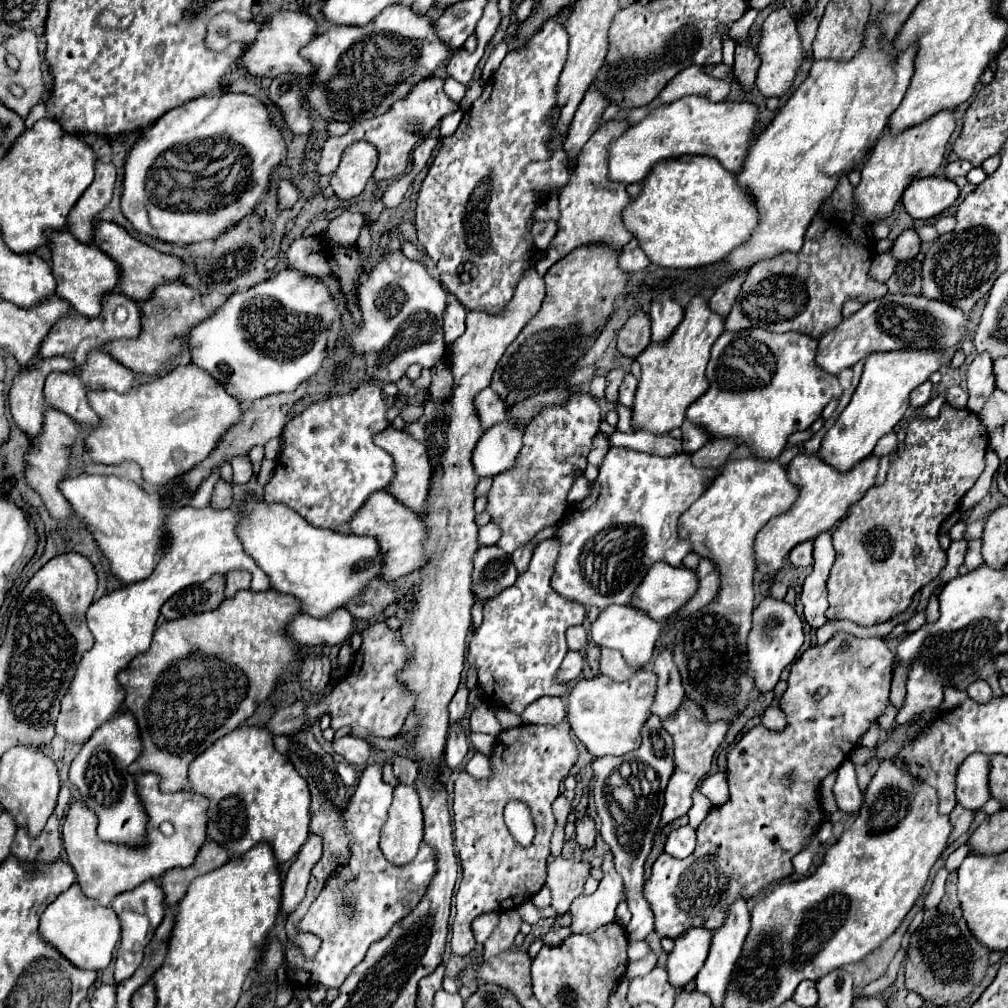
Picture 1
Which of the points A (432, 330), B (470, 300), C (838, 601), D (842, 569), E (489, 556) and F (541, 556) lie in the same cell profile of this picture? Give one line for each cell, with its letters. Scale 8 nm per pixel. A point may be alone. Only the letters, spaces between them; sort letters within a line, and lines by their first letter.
A
B
C D
E
F

